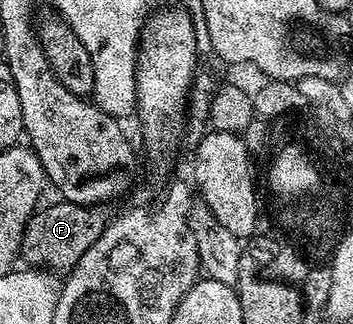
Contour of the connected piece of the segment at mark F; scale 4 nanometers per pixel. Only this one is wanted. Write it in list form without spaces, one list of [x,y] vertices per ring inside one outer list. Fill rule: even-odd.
[[[58,200],[59,202],[40,207],[30,220],[26,223],[23,230],[22,244],[20,246],[20,257],[33,268],[50,270],[53,268],[60,274],[70,273],[77,260],[89,250],[104,228],[110,222],[111,212],[103,204],[84,204]]]

